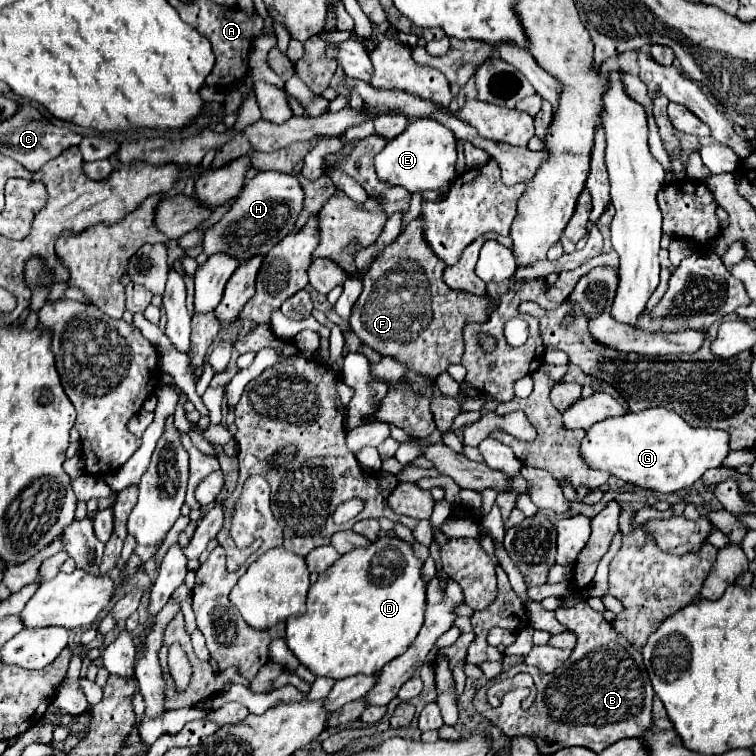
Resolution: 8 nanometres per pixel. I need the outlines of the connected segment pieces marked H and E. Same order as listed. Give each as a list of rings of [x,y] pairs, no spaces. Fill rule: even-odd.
[[[260,171],[244,183],[228,213],[206,231],[202,241],[204,253],[226,253],[238,261],[248,261],[254,255],[266,255],[294,229],[294,223],[302,211],[302,201],[304,191],[294,175],[280,171]]]
[[[416,119],[396,141],[388,141],[374,157],[374,171],[384,183],[392,187],[400,185],[410,193],[442,189],[456,179],[456,157],[456,139],[450,129],[432,119]]]

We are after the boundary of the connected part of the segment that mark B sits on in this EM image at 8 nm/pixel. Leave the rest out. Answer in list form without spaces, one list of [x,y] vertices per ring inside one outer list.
[[[584,601],[570,609],[558,609],[556,619],[578,637],[570,659],[552,673],[540,673],[536,667],[525,663],[502,673],[504,677],[530,673],[538,691],[534,705],[524,711],[520,703],[526,695],[522,689],[512,689],[504,693],[502,705],[492,709],[486,703],[488,685],[484,685],[474,695],[476,711],[492,725],[496,725],[504,735],[528,735],[534,741],[540,739],[548,745],[558,745],[558,749],[578,745],[600,753],[620,739],[640,737],[644,729],[652,727],[654,697],[642,653],[632,647],[620,633],[616,633],[612,623],[608,623]]]

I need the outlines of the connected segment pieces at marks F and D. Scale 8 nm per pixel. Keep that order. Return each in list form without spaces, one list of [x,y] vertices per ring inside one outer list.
[[[420,219],[412,221],[370,265],[362,279],[362,293],[352,307],[350,329],[370,349],[384,357],[394,357],[406,369],[412,369],[432,383],[430,411],[440,433],[450,431],[460,405],[456,399],[440,393],[436,387],[438,373],[448,365],[460,363],[464,353],[462,329],[468,323],[484,323],[492,309],[488,297],[472,297],[470,293],[452,293],[442,281],[444,263],[424,245]]]
[[[380,537],[368,549],[354,549],[342,555],[326,569],[308,589],[306,613],[286,619],[286,645],[300,665],[308,667],[316,677],[346,679],[352,675],[374,675],[386,663],[402,655],[416,639],[424,621],[426,583],[420,577],[422,561],[414,557],[410,545],[398,537]]]

